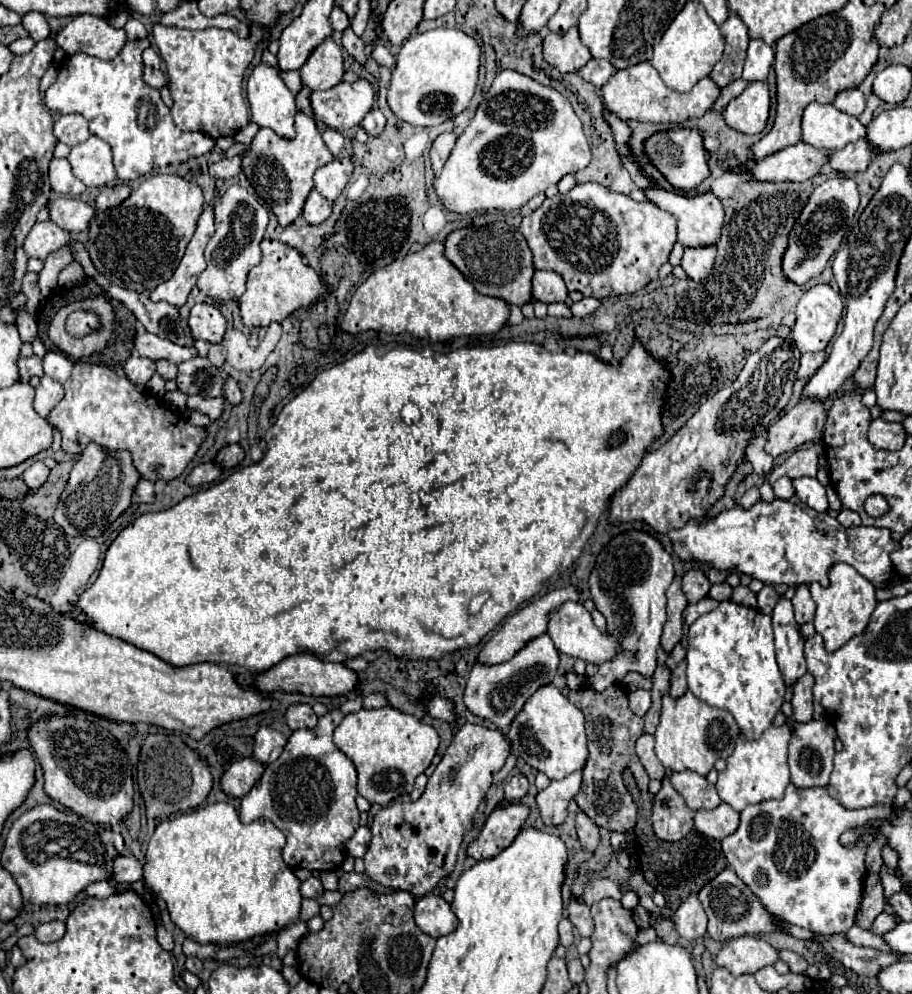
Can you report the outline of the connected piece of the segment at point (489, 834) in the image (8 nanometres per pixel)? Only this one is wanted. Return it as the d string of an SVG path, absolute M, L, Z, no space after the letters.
M508 803L492 811L478 839L468 845L468 855L476 861L498 855L502 849L506 849L514 841L528 813L530 813L528 807L520 803Z

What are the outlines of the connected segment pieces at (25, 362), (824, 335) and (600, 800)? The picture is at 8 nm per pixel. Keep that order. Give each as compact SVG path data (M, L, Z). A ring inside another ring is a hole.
M32 355L32 357L22 357L18 359L18 371L20 371L20 381L22 383L28 383L30 377L38 375L42 377L42 365L40 365L40 357L38 355Z
M816 285L804 293L796 307L796 325L792 327L794 345L802 353L826 349L842 317L842 297L830 285Z
M616 683L606 691L594 691L590 687L568 691L568 699L586 715L586 735L588 735L588 751L590 751L588 761L584 765L582 787L580 793L576 793L574 801L598 827L610 831L622 831L622 833L632 831L636 825L638 807L634 805L632 795L624 785L622 773L624 769L630 769L638 785L648 785L646 769L634 751L634 745L642 735L644 721L642 717L636 717L628 709L628 691L622 683Z

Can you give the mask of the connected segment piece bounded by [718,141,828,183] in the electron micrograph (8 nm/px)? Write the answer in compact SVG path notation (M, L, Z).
M798 141L796 145L784 147L760 161L748 159L746 163L740 163L734 153L726 153L718 163L724 171L742 171L746 175L752 175L756 181L806 181L814 177L820 167L828 161L828 155L816 147L810 147L804 141Z

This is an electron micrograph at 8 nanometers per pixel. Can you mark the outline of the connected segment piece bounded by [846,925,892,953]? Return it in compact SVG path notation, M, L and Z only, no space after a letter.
M850 927L848 931L846 931L846 937L848 937L848 941L852 941L854 945L864 945L864 947L874 947L874 949L884 949L886 953L890 951L892 953L892 949L888 949L888 945L884 945L884 939L882 937L878 937L878 935L874 935L872 931L868 931L868 929L860 929L860 927Z

